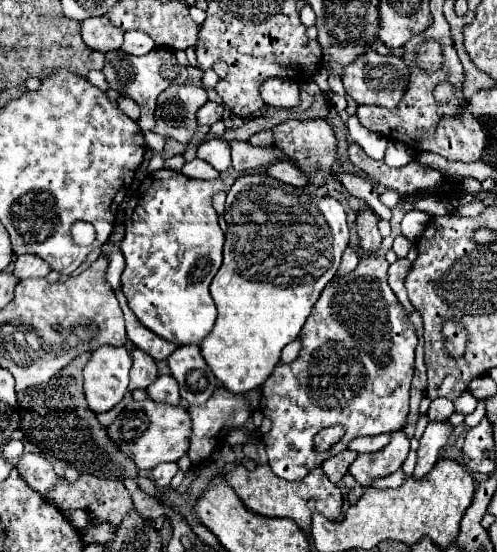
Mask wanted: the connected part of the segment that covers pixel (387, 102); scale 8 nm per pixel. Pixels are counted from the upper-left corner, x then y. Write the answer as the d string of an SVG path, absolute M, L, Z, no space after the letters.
M366 48L364 56L358 56L352 64L344 68L342 82L346 88L346 94L352 96L358 104L372 104L372 106L384 106L394 110L398 106L400 96L406 90L406 78L408 78L408 66L400 56L380 56L376 50Z

